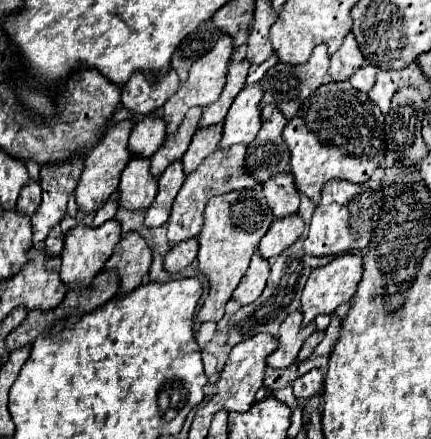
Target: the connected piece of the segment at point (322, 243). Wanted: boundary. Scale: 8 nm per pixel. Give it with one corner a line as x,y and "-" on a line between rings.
332,179
322,187
322,199
312,215
308,237
304,239
304,251
308,255
342,255
350,251
362,251
368,247
372,231
380,219
382,205
382,187
380,181
370,179
366,183
350,183

